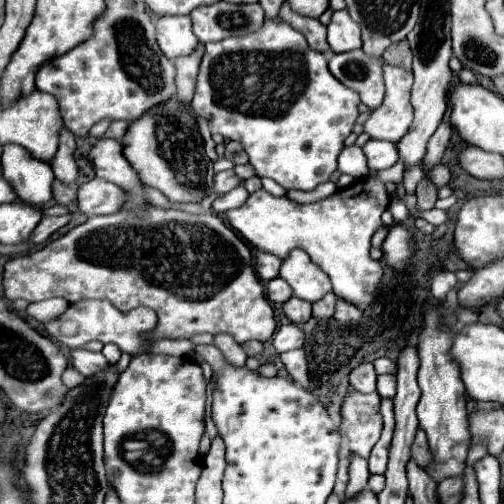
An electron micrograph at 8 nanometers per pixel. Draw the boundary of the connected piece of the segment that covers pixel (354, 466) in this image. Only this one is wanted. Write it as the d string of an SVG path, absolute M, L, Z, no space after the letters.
M352 454L352 456L350 456L350 482L348 482L346 498L362 492L362 490L368 486L368 484L366 484L366 482L368 482L368 476L370 476L370 472L368 472L368 462L362 460L360 456Z

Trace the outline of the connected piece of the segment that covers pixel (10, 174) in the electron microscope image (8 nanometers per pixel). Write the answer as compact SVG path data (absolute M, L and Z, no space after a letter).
M16 144L4 146L2 176L12 184L22 202L42 206L52 198L54 172L50 164L36 160Z

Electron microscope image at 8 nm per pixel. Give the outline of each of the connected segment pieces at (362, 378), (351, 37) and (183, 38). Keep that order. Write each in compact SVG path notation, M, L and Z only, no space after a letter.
M370 362L356 366L350 372L348 380L350 380L350 386L354 386L358 392L364 392L364 394L376 392L376 372L374 372L374 366Z
M338 10L328 24L328 44L332 52L350 52L362 46L360 26L350 18L348 10Z
M160 16L156 20L156 40L170 60L192 54L198 46L190 16Z

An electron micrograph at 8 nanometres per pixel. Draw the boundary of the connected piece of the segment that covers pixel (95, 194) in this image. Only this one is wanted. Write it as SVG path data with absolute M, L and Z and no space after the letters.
M94 178L78 188L78 210L86 216L96 214L114 214L122 208L126 200L124 190L120 190L116 184L104 182L100 178Z

